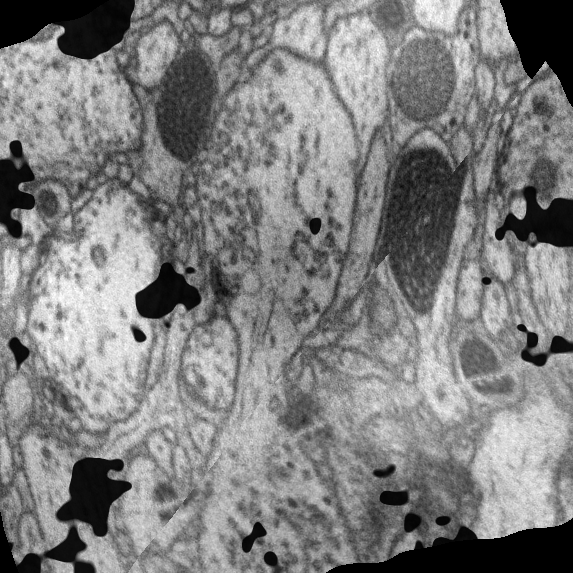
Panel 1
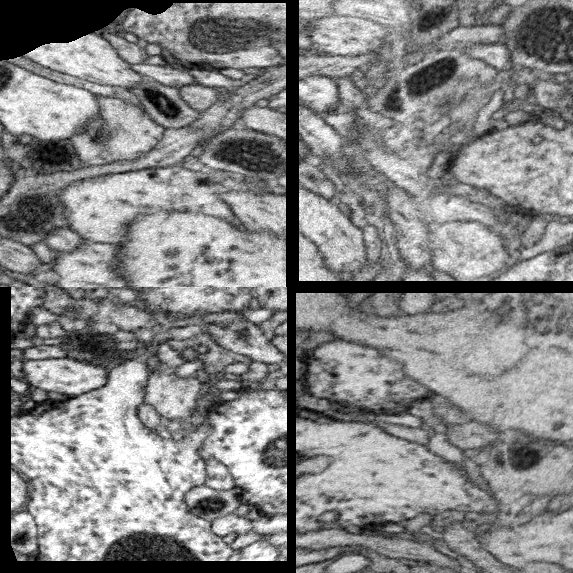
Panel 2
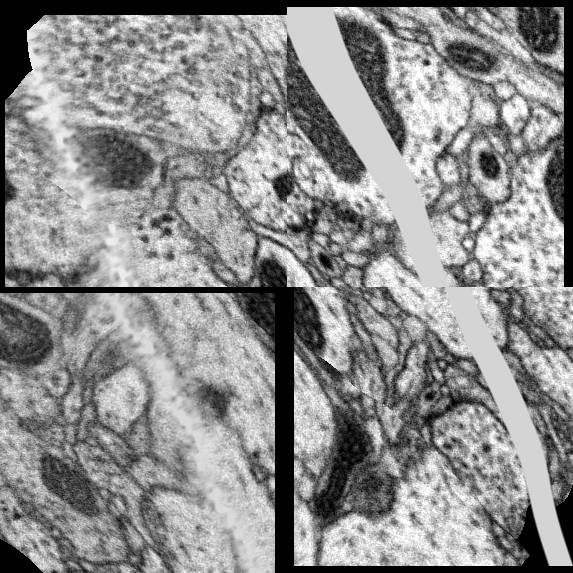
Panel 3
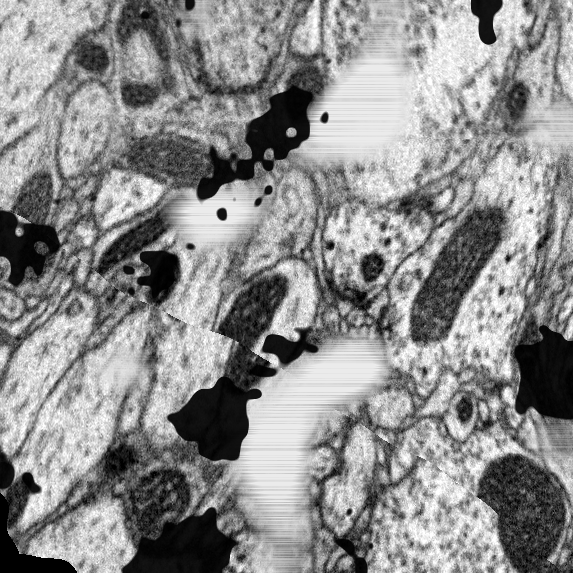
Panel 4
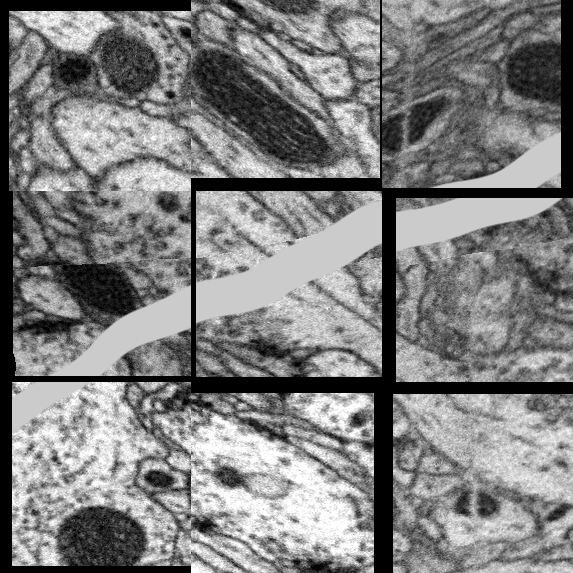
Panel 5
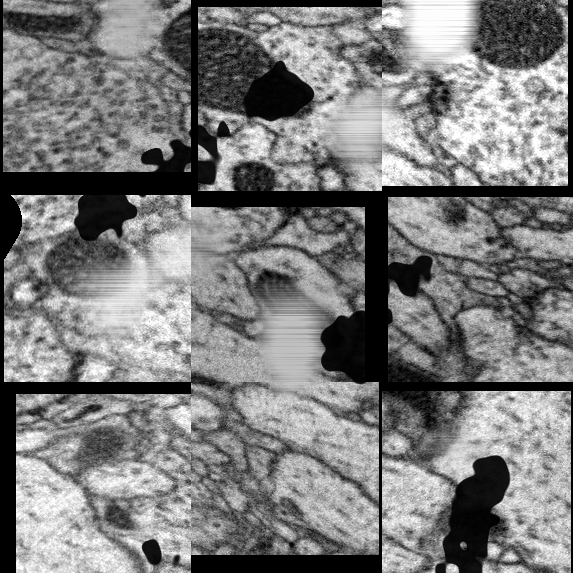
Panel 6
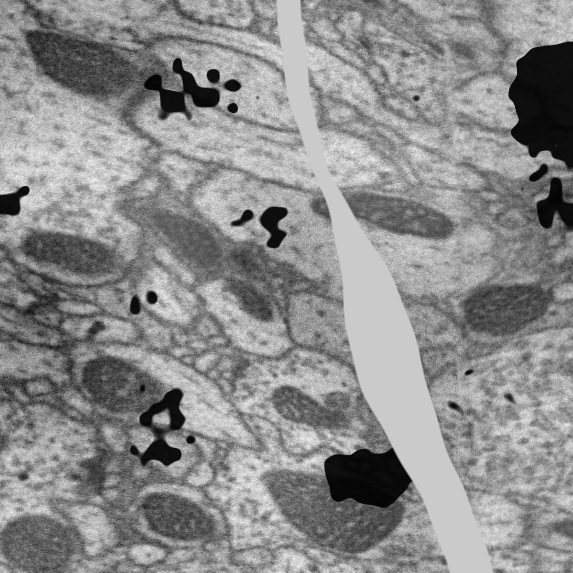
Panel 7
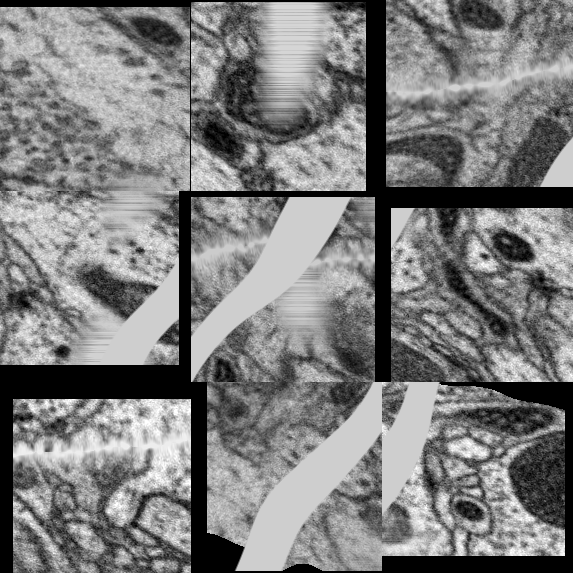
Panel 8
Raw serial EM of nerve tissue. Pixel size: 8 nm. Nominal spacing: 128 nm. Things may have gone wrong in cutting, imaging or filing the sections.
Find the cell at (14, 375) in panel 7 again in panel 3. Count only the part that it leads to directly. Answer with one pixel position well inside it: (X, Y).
(555, 370)

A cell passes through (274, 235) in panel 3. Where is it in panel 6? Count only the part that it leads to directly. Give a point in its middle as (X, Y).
(296, 231)

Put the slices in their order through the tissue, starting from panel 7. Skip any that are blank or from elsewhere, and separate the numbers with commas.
7, 6, 3, 4, 8, 2, 5, 1

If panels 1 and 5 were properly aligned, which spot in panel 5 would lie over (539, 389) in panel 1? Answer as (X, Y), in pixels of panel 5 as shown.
(432, 86)

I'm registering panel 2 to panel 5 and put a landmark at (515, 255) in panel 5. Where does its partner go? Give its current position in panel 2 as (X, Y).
(472, 182)

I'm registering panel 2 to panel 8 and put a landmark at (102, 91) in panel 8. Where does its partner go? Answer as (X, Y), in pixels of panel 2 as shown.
(556, 376)

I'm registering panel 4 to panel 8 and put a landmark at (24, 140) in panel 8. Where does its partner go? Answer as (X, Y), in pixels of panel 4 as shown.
(357, 16)

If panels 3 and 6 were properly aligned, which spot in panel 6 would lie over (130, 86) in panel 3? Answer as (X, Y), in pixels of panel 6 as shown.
(60, 163)

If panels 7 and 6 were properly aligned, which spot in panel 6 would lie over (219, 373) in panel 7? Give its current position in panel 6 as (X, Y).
(314, 216)

